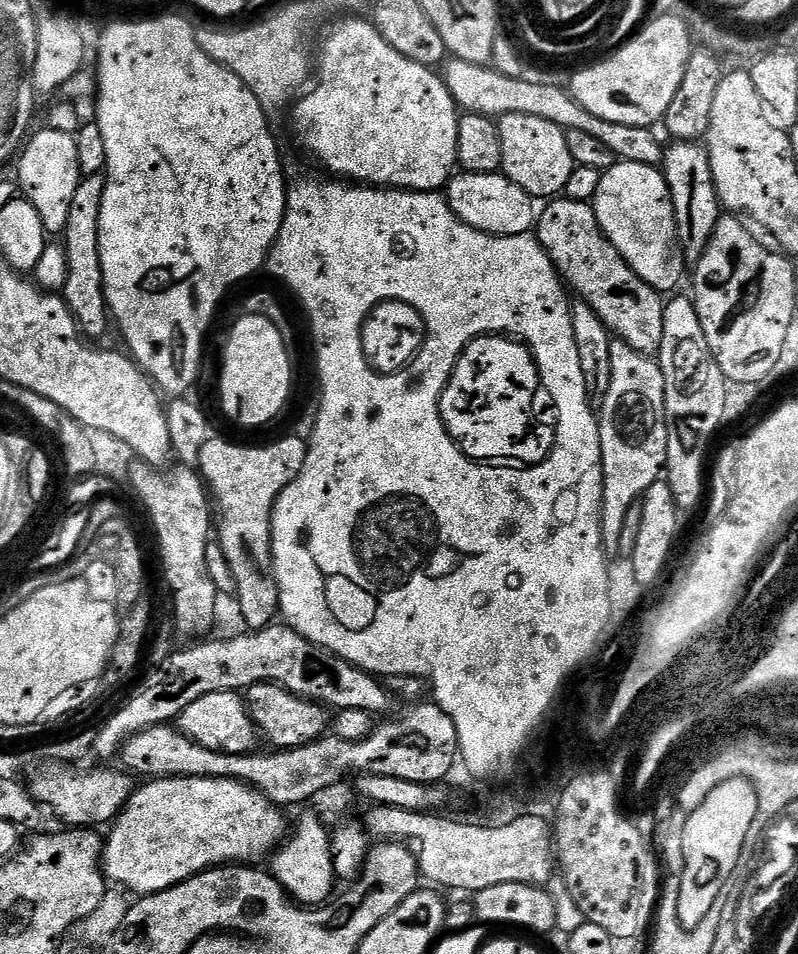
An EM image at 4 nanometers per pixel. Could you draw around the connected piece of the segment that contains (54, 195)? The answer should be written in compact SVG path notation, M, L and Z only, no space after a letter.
M44 126L44 129L36 137L34 136L27 141L18 158L19 191L23 199L30 201L34 210L38 210L44 223L45 233L60 234L63 233L70 218L70 204L74 202L74 194L77 193L82 179L76 137L70 133L54 130L51 126Z

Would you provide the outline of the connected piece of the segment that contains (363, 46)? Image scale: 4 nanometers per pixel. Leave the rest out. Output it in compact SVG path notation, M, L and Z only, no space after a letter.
M340 18L336 25L328 32L328 37L324 40L324 45L318 48L318 76L320 81L316 84L313 92L305 91L303 95L295 101L296 108L296 132L300 135L300 140L304 143L304 148L308 152L313 152L320 159L320 164L324 168L329 168L333 172L333 177L347 178L361 186L375 186L378 188L405 188L407 192L440 192L447 185L454 175L457 167L456 155L458 154L458 122L461 113L450 90L444 85L443 79L433 69L422 66L418 62L410 62L382 34L372 23L371 19L356 20L360 18Z

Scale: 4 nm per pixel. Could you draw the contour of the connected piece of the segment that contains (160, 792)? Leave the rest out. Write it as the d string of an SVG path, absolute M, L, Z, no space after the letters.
M161 777L147 781L144 786L139 785L123 807L121 813L116 817L111 825L109 836L105 837L104 858L102 867L107 879L116 884L121 884L124 888L129 888L137 897L154 895L156 892L166 891L176 884L186 882L191 876L197 875L210 867L235 862L260 862L260 859L276 852L280 848L286 833L289 831L290 822L283 816L281 809L267 800L257 788L252 788L244 784L241 780L234 779L210 779L210 778L190 778L190 777Z

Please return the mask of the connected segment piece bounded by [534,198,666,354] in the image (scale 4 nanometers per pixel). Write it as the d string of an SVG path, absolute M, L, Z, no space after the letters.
M552 198L539 213L534 235L548 252L556 271L565 285L585 300L602 318L609 333L639 352L659 353L664 329L665 297L651 288L618 254L618 250L604 236L596 211L586 200Z

